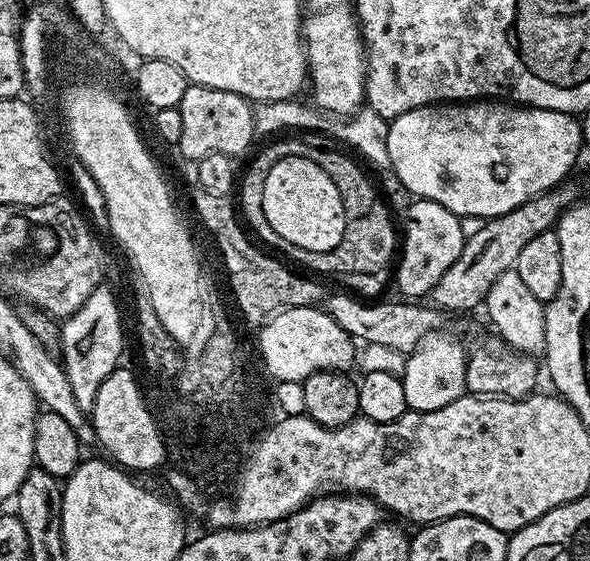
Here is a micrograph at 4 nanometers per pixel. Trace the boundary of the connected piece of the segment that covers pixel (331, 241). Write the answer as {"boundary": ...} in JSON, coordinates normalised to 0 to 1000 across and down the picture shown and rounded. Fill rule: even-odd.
{"boundary":[[[481,275],[449,316],[446,385],[483,430],[519,447],[561,447],[581,426],[592,396],[564,317],[519,275]]]}

